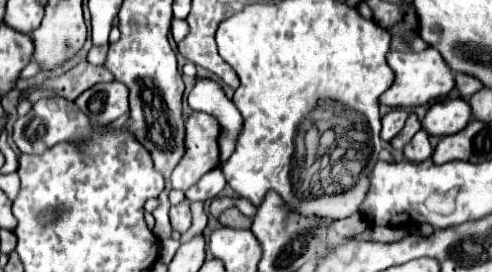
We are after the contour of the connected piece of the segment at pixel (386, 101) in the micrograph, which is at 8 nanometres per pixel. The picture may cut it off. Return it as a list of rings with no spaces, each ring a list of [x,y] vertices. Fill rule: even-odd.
[[[426,49],[422,53],[398,53],[398,51],[390,51],[386,55],[386,61],[390,65],[390,69],[394,71],[394,83],[392,87],[380,97],[380,103],[390,107],[390,109],[408,109],[408,107],[416,107],[416,105],[424,105],[432,99],[444,97],[454,89],[454,73],[452,69],[446,65],[446,61],[442,59],[442,55],[436,49]]]

